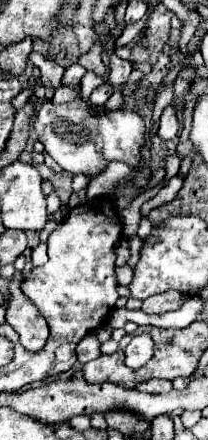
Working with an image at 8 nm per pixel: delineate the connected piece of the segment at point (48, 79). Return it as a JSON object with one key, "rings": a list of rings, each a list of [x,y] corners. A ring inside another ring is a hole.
{"rings":[[[31,53],[29,59],[33,61],[33,65],[39,67],[39,71],[41,71],[41,83],[43,83],[47,89],[57,89],[57,87],[63,85],[63,83],[61,83],[63,73],[65,73],[63,67],[59,67],[57,63],[45,59],[41,53]]]}

